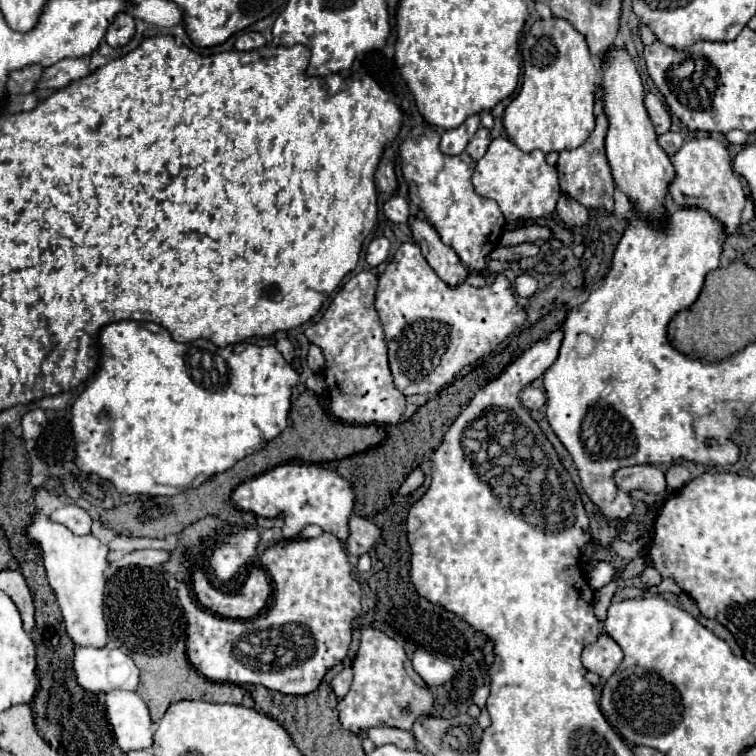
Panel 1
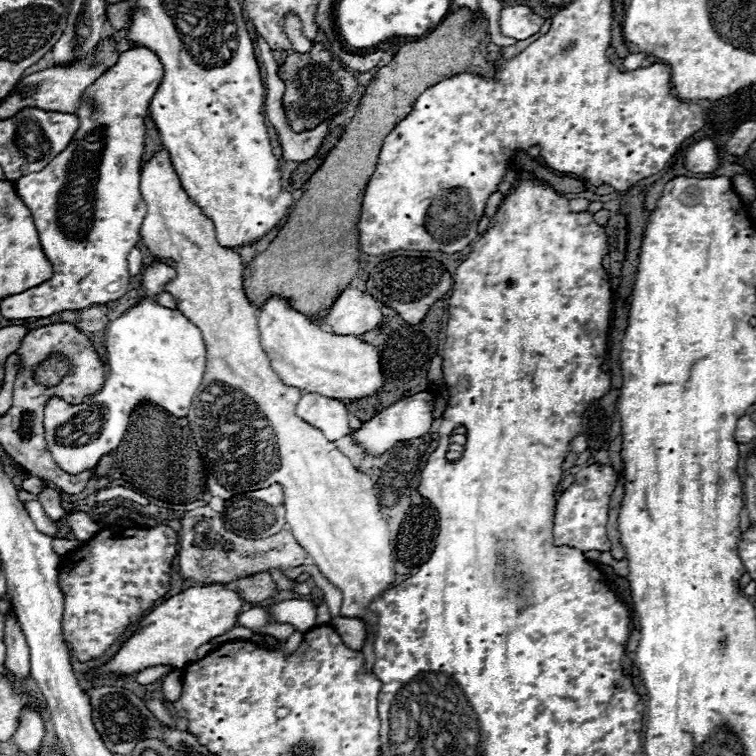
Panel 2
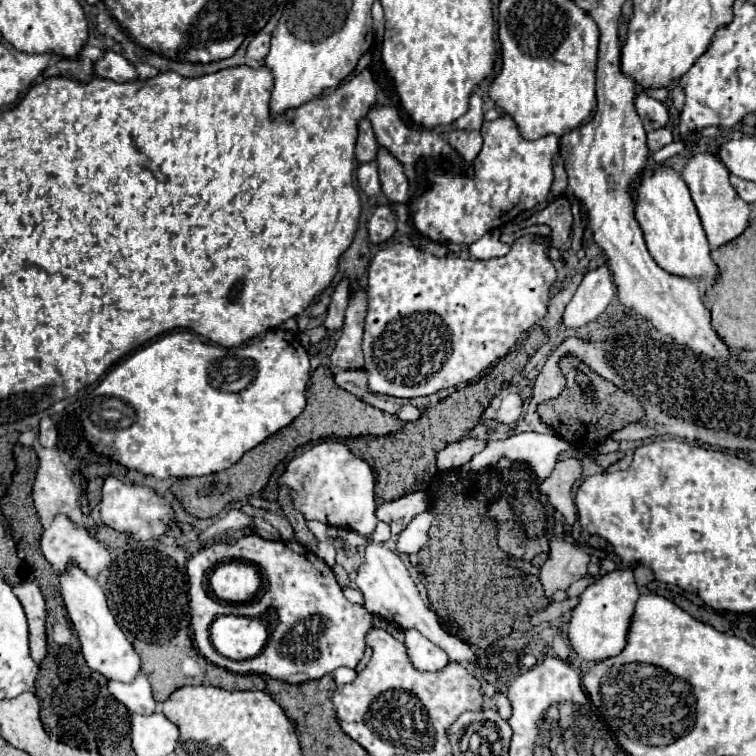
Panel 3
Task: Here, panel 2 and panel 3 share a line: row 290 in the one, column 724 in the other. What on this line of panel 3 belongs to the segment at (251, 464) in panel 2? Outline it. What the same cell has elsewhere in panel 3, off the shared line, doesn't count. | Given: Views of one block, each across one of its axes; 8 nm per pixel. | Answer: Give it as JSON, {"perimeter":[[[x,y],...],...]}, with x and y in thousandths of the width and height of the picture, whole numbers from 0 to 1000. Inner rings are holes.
{"perimeter":[[[918,204],[902,225],[902,238],[907,241],[907,246],[915,257],[918,272],[923,278],[923,286],[929,291],[931,307],[934,307],[942,328],[952,328],[952,325],[968,320],[989,302],[992,275],[976,259],[976,254],[968,249],[960,220],[955,214],[950,214],[942,204]]]}

